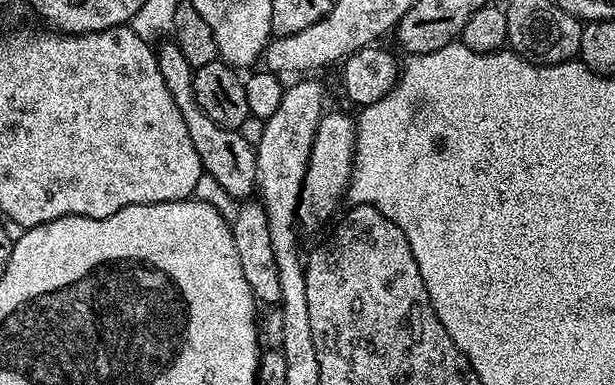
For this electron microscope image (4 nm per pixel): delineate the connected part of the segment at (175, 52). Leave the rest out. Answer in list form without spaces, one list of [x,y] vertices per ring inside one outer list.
[[[166,42],[162,48],[156,49],[156,53],[159,74],[163,74],[163,82],[167,85],[171,98],[175,98],[175,106],[179,106],[179,114],[183,114],[183,122],[187,122],[187,134],[191,134],[191,142],[195,145],[195,154],[199,154],[204,175],[215,178],[215,182],[219,182],[219,186],[223,186],[227,194],[231,194],[238,202],[252,197],[249,195],[252,192],[254,195],[258,187],[256,147],[249,144],[247,138],[243,138],[238,129],[219,126],[219,122],[211,122],[211,118],[203,114],[195,98],[193,85],[195,70],[189,65],[187,58],[183,58],[177,44]]]

